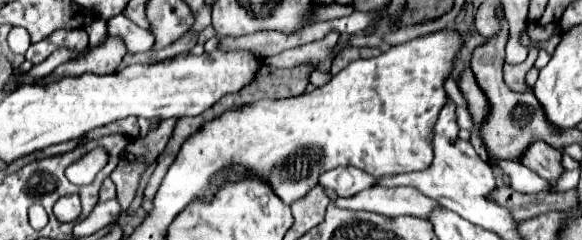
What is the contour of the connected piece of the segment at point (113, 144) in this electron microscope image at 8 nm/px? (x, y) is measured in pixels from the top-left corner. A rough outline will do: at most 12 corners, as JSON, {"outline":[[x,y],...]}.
{"outline":[[121,134],[103,136],[97,146],[109,152],[107,176],[115,170],[127,138]]}

